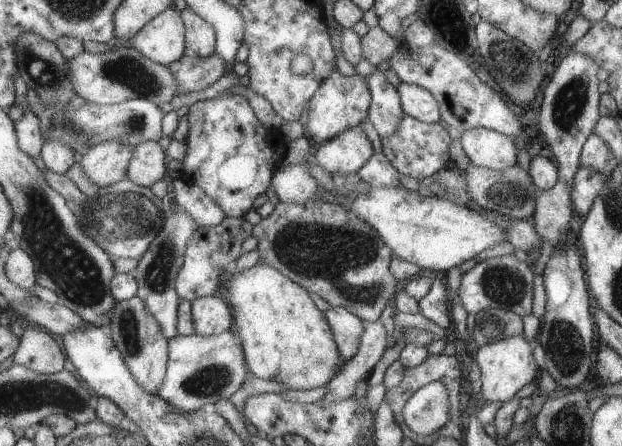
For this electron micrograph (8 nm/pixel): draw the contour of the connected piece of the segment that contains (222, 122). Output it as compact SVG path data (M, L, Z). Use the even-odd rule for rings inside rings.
M229 93L224 97L197 101L189 107L189 135L185 145L187 153L183 159L183 180L194 182L209 195L228 217L244 217L251 209L259 195L266 193L272 183L274 173L281 166L286 146L284 136L277 130L265 129L255 116L246 97Z

